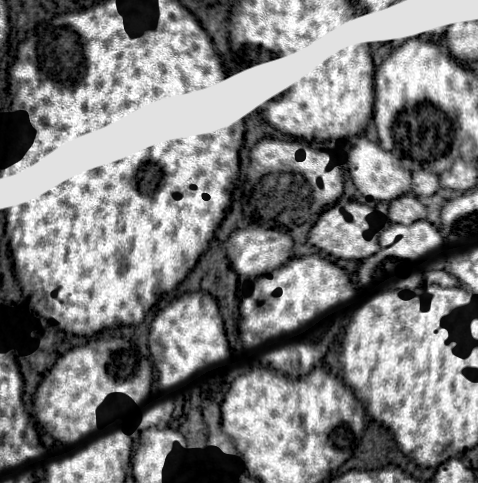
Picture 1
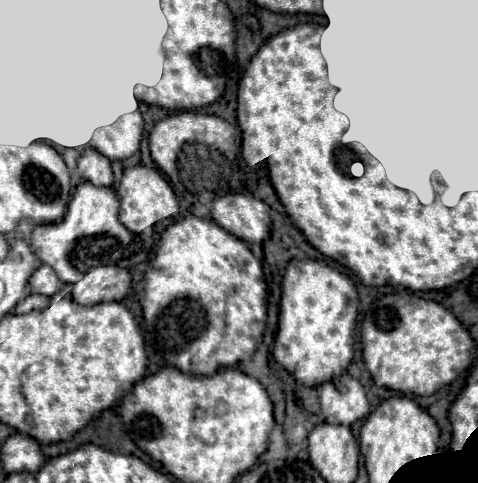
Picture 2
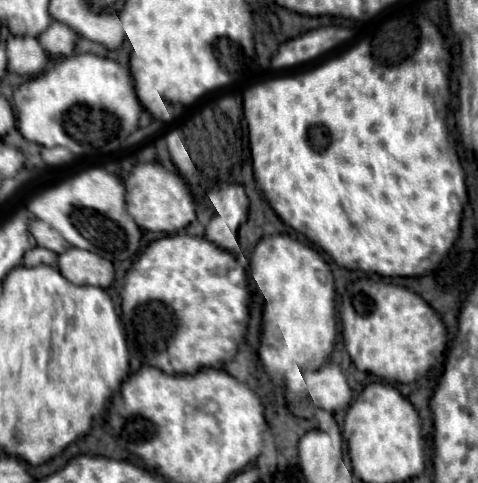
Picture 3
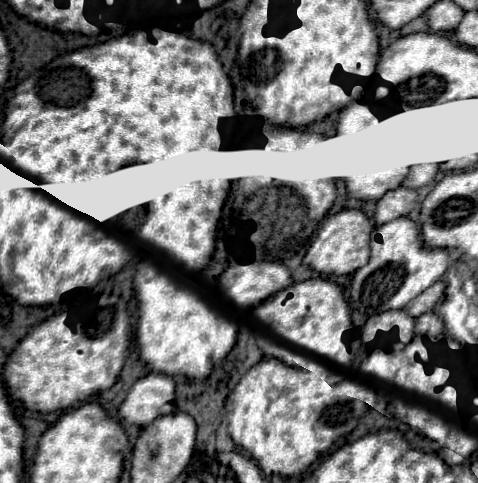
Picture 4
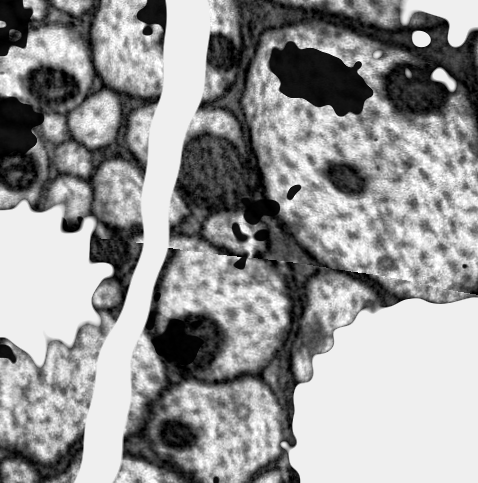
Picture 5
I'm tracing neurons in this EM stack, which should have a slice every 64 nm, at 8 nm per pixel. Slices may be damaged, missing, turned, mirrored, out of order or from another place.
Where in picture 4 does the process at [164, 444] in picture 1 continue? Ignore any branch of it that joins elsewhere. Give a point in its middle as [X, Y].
[163, 450]

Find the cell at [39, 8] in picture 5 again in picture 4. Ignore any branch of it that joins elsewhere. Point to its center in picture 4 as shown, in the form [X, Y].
[444, 15]

